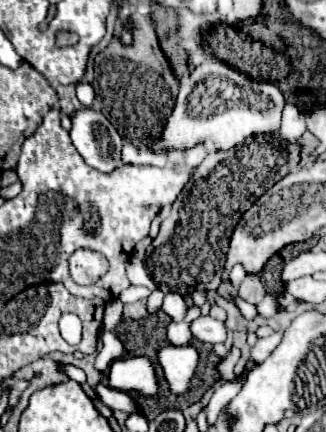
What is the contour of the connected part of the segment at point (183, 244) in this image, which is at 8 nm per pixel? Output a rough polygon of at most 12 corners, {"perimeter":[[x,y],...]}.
{"perimeter":[[278,134],[210,152],[146,252],[164,290],[220,288],[232,230],[300,160]]}

